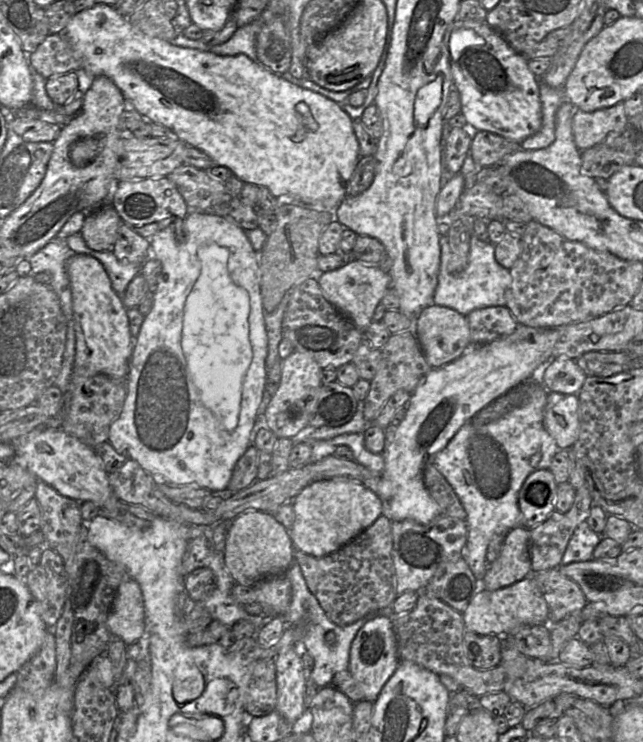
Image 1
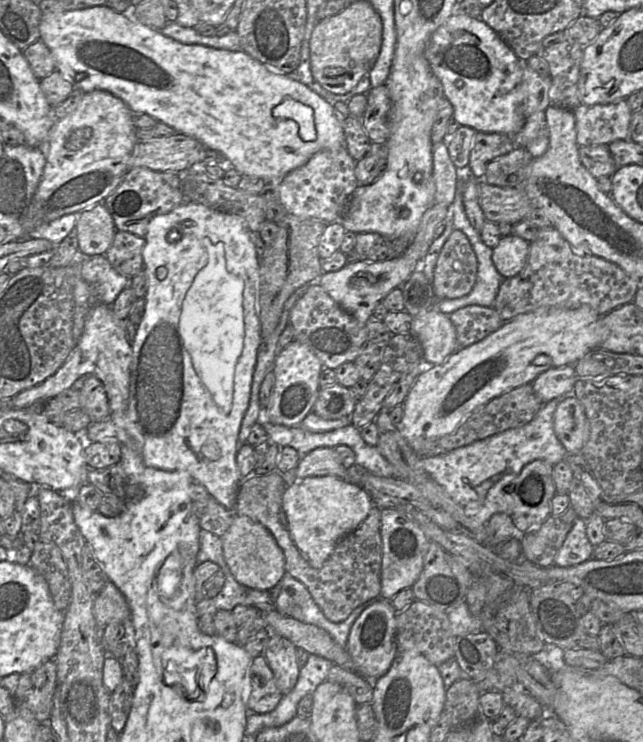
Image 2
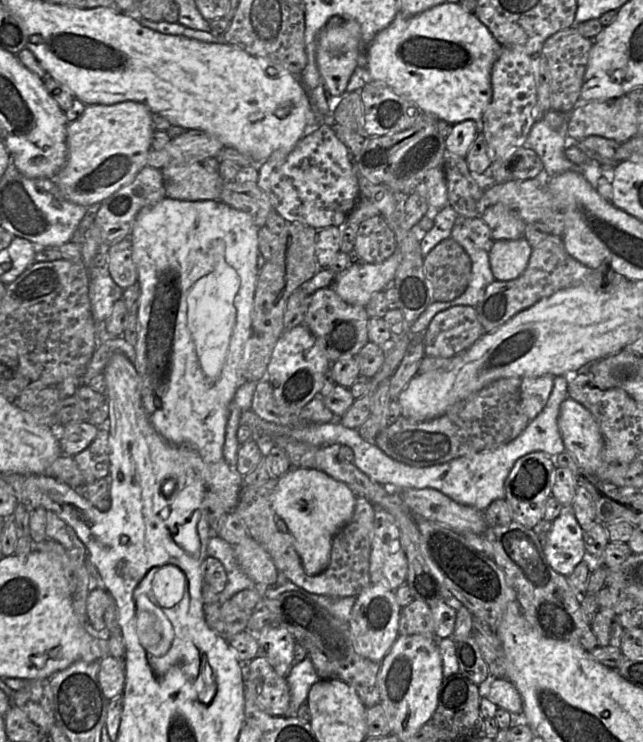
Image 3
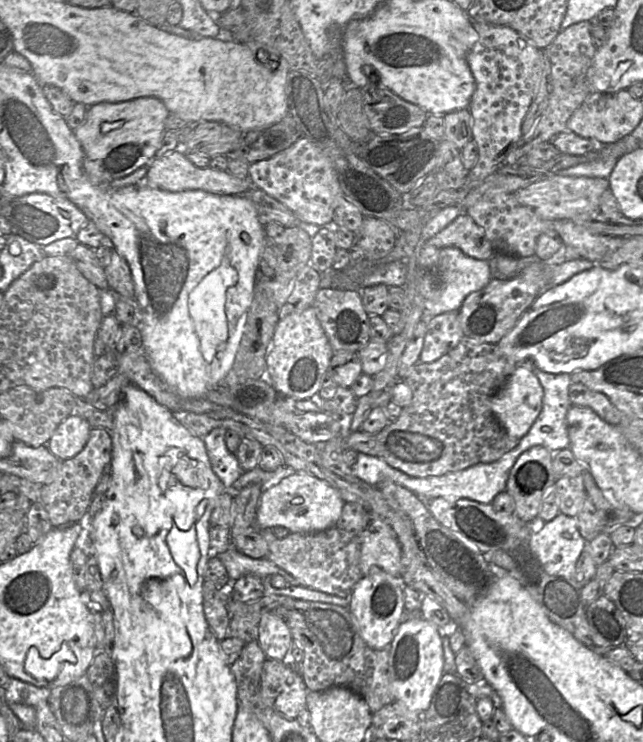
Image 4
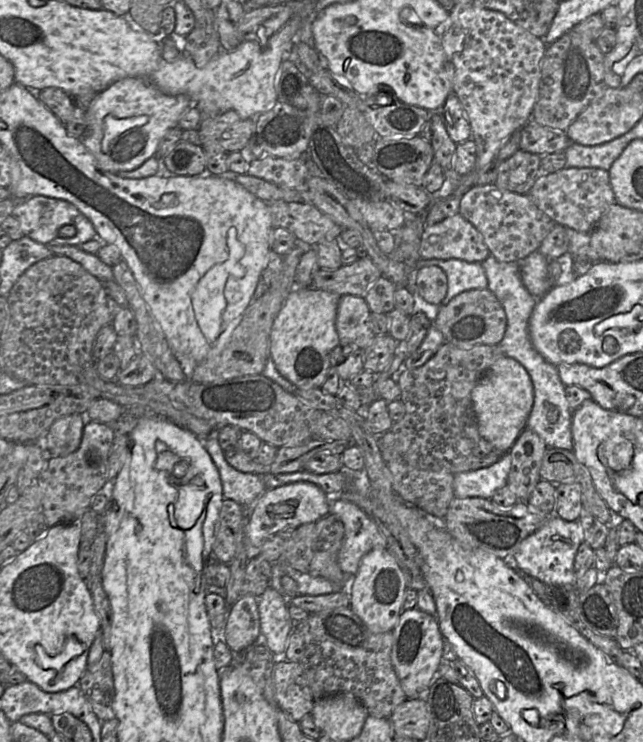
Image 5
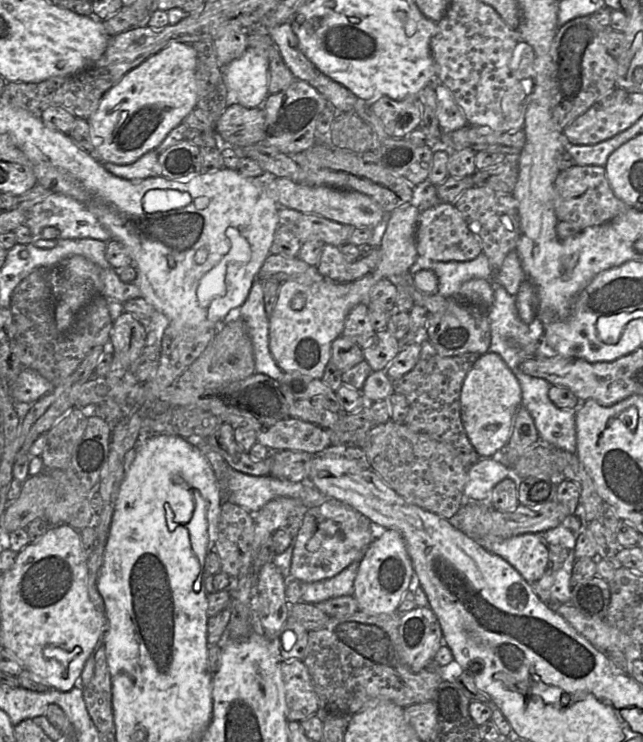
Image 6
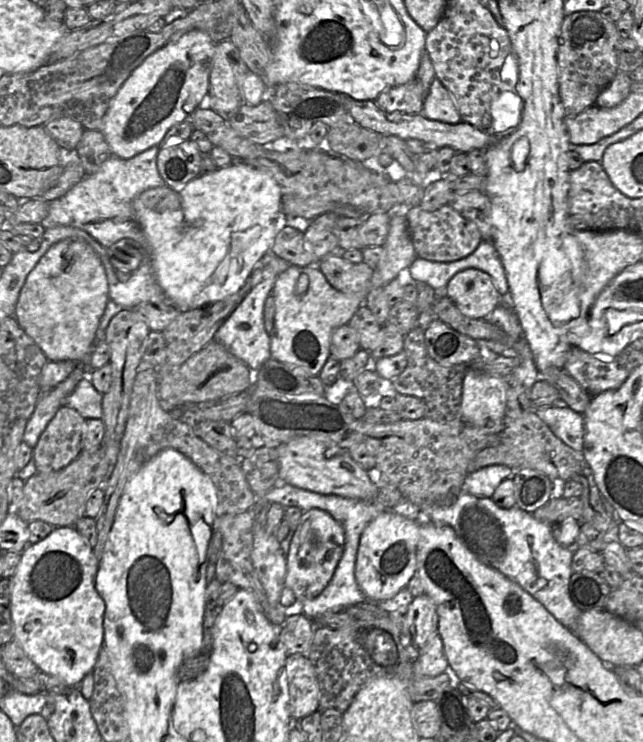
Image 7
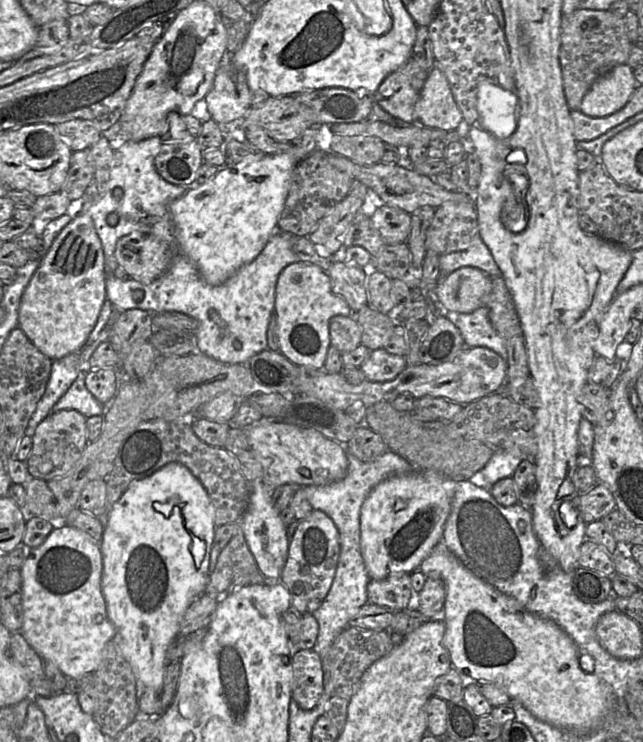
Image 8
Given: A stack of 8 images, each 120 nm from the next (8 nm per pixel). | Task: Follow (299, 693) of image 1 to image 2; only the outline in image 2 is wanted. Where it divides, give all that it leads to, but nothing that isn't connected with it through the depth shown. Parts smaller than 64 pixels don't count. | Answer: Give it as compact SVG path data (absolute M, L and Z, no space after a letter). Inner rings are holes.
M272 634L262 654L283 696L289 693L296 685L300 671L295 645L284 637Z

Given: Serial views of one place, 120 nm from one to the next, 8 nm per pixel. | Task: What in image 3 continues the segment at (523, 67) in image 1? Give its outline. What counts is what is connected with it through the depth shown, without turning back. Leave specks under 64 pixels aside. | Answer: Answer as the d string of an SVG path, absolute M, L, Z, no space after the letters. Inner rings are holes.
M445 1L414 16L404 16L402 13L398 13L392 23L377 33L372 42L365 47L362 64L365 65L370 79L374 82L385 83L398 95L414 101L423 113L430 114L437 119L447 121L454 125L465 120L474 120L476 122L481 120L483 113L492 99L491 73L501 49L502 45L494 38L487 26L483 24L473 12L469 12L459 3Z

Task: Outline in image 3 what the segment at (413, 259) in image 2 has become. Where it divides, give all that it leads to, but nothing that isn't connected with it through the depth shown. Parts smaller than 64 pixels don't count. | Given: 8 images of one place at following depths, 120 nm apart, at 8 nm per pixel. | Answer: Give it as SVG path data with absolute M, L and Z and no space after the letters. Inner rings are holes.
M396 250L378 264L350 265L345 271L337 273L330 287L345 302L365 307L374 292L385 291L392 285L400 261L401 253Z

